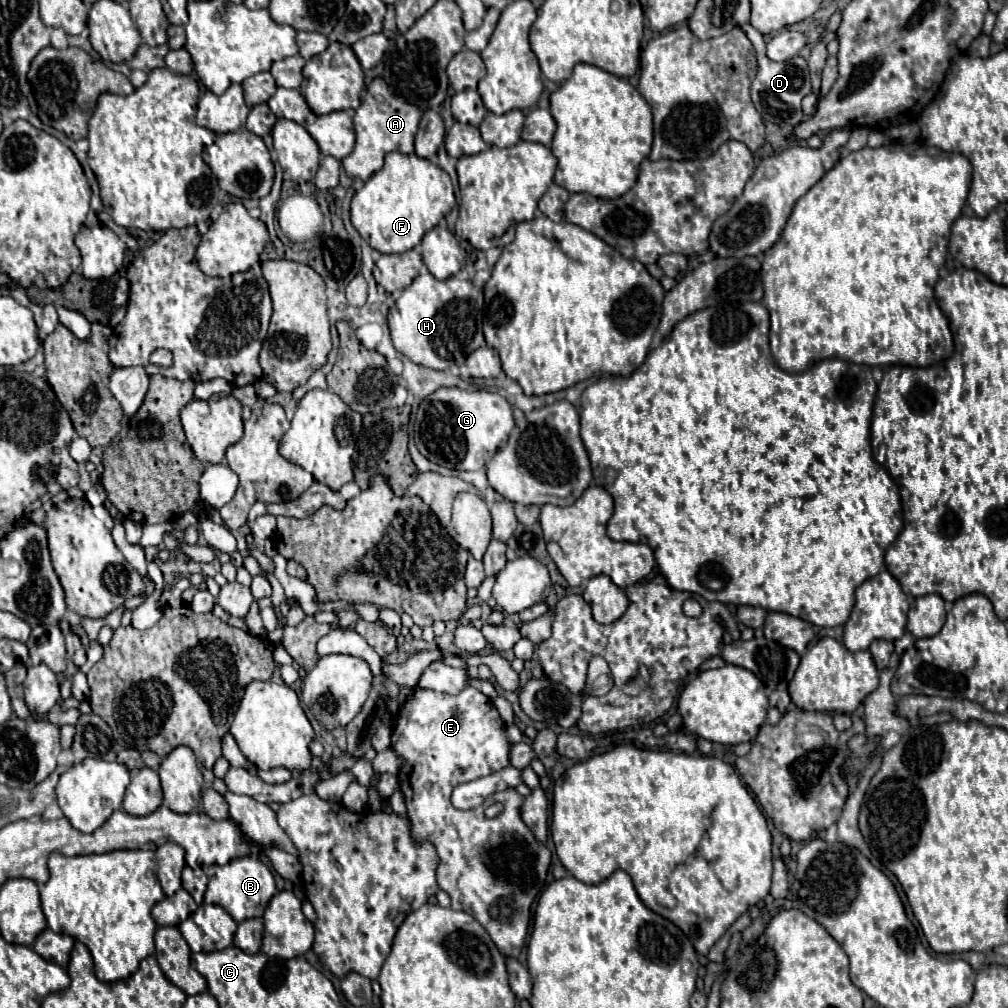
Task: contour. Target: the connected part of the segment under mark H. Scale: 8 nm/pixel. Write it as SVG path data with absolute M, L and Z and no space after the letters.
M424 265L388 312L392 343L406 359L430 369L448 369L452 361L462 365L468 353L486 345L482 335L482 309L484 293L480 287L460 277L440 281Z

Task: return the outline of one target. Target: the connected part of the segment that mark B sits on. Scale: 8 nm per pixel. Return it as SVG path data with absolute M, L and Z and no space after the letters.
M240 857L240 859L232 859L226 865L212 865L208 869L208 877L210 881L204 893L204 903L214 903L228 909L228 913L236 923L252 917L262 917L268 901L276 893L274 875L262 861L254 857Z

